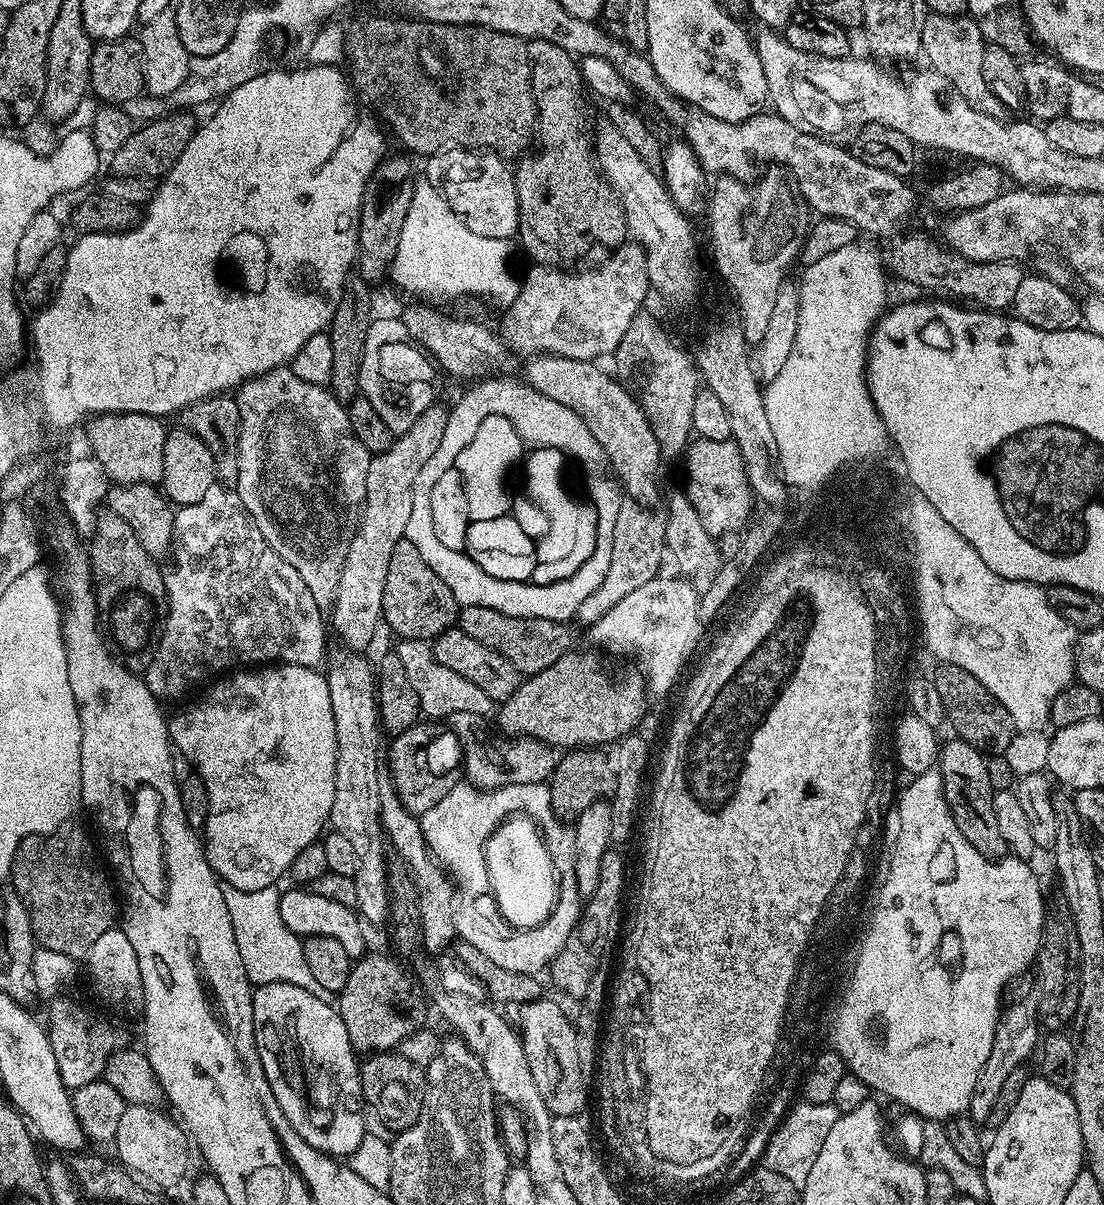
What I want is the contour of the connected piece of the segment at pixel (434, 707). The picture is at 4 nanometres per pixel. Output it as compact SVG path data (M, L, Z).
M400 640L394 648L398 654L398 659L402 661L402 666L406 670L406 678L410 678L410 686L414 686L414 694L418 694L418 702L420 703L421 713L428 718L446 718L450 714L478 714L487 717L488 711L493 711L494 702L486 694L486 690L474 686L474 682L469 682L466 678L462 678L462 674L450 670L447 666L442 666L438 662L438 658L434 658L432 653L432 645L426 640Z

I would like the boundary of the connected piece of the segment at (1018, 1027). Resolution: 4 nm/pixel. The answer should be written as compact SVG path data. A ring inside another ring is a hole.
M1034 995L1032 996L1024 996L1021 1000L1016 1000L1013 1002L1012 1005L1005 1007L1000 1014L1000 1020L996 1024L996 1029L994 1030L994 1042L990 1046L990 1058L986 1058L986 1066L982 1066L982 1074L978 1074L978 1086L974 1086L974 1094L970 1098L970 1106L968 1107L967 1115L971 1116L973 1120L977 1122L987 1122L990 1118L990 1114L994 1110L994 1106L998 1102L998 1094L1002 1094L1002 1085L1006 1083L1006 1077L1011 1074L1012 1071L1018 1070L1019 1068L1025 1067L1029 1062L1028 1059L1033 1059L1034 1053L1037 1051L1038 1045L1041 1043L1042 1034L1036 1030L1036 1020L1038 1021L1038 1000L1037 997Z

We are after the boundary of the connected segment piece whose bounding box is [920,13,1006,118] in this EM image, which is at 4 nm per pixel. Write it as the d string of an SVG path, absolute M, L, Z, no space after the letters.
M929 13L924 19L920 46L923 57L929 62L927 65L951 82L974 110L1002 118L1006 107L990 90L982 70L982 59L987 45L984 35L978 29L978 24L967 14L950 16Z

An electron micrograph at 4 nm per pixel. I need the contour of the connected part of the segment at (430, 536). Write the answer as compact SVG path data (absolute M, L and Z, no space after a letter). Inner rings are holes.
M488 384L487 387L482 387L480 392L474 392L468 396L460 408L457 408L454 417L448 417L448 431L442 434L442 443L434 455L422 466L422 470L418 470L418 478L414 482L414 506L410 509L410 522L406 522L404 539L414 542L414 546L418 546L418 554L422 554L422 558L426 558L426 566L430 566L434 570L434 574L438 574L438 578L442 578L442 582L446 582L446 586L450 586L450 594L456 596L457 605L490 606L490 610L498 610L502 614L510 614L518 618L550 618L551 620L568 622L575 617L578 606L582 606L584 599L590 598L590 594L594 594L594 590L598 590L598 586L602 586L602 578L606 578L606 570L610 566L610 550L614 546L614 518L618 518L618 506L621 499L621 489L618 487L617 481L610 475L609 463L605 459L602 446L599 445L598 439L591 434L586 422L574 414L574 410L546 398L541 392L535 392L527 384L523 384L521 387L517 387L515 384ZM494 412L504 413L510 420L515 420L516 431L524 432L526 445L529 449L556 448L571 459L573 456L574 459L580 460L580 468L584 471L584 480L588 483L588 496L592 499L593 505L591 504L591 507L596 513L596 525L600 540L599 548L596 550L596 558L586 558L580 576L576 576L576 580L568 580L568 584L556 584L556 588L520 588L520 584L500 584L500 580L491 580L489 576L484 576L484 572L480 572L480 568L476 566L475 562L469 562L465 555L450 552L448 548L444 547L444 544L441 544L441 539L437 539L436 532L432 531L430 526L430 497L433 496L434 480L441 477L449 465L453 464L458 449L464 447L468 440L471 440L478 421L483 416L488 416L489 413Z

